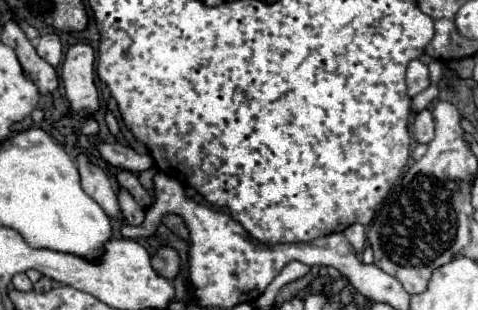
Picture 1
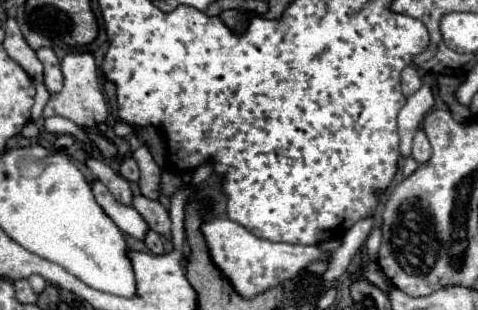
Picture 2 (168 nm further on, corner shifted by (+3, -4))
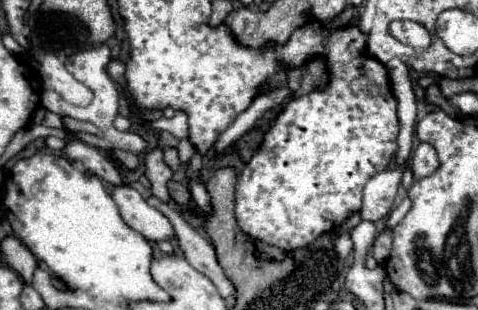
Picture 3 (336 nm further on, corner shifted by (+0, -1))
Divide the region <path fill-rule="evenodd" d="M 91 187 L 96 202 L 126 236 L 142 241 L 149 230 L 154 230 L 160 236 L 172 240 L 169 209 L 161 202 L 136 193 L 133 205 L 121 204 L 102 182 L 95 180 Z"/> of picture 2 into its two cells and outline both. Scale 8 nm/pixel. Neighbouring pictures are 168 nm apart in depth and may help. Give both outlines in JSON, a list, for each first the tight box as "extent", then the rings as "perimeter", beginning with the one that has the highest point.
[{"extent":[91,180,151,241],"perimeter":[[[95,180],[91,187],[96,202],[126,236],[134,237],[139,241],[145,240],[149,230],[151,230],[150,226],[133,205],[118,202],[108,187],[100,181]]]},{"extent":[133,193,172,240],"perimeter":[[[136,193],[133,197],[133,207],[146,220],[151,230],[160,236],[165,236],[168,240],[172,240],[171,217],[167,206]]]}]

